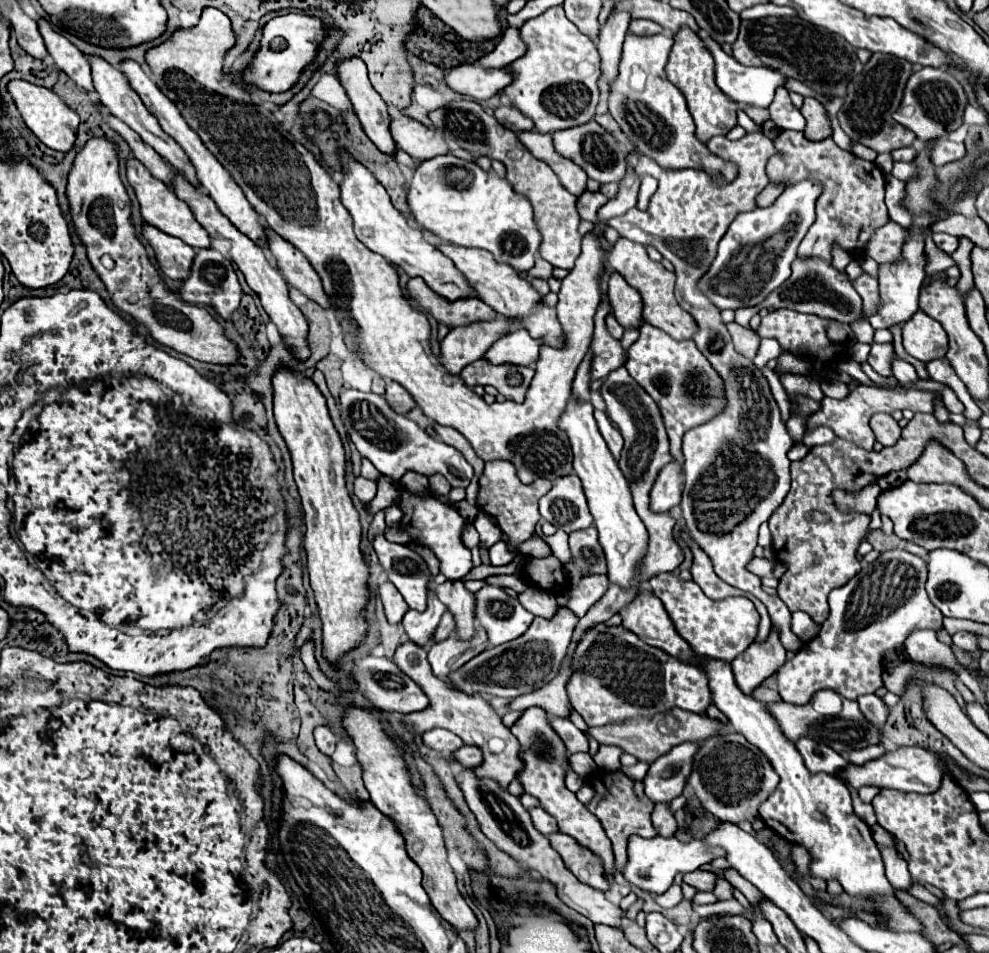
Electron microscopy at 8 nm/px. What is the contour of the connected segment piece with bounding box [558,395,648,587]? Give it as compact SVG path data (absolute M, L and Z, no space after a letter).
M572 395L568 399L566 411L558 419L558 427L570 439L570 447L574 453L574 471L578 473L578 477L582 481L582 487L584 487L584 493L588 499L588 507L594 517L594 525L598 529L598 539L606 553L608 579L612 583L618 583L620 587L630 587L632 579L636 577L634 567L640 563L640 559L644 557L646 547L648 547L648 531L632 505L628 481L624 479L618 463L614 461L612 453L608 451L608 447L598 431L592 403L580 401Z

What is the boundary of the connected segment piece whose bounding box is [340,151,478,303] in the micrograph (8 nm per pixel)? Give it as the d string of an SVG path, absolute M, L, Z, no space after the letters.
M340 151L340 159L344 163L344 183L340 187L342 203L352 215L356 237L374 253L402 267L410 277L422 277L436 295L448 299L450 303L464 297L478 297L470 283L464 281L464 275L460 275L460 271L454 267L454 263L434 245L430 245L418 227L410 227L398 209L394 209L386 189L374 179L374 175L364 165L354 161L346 151Z

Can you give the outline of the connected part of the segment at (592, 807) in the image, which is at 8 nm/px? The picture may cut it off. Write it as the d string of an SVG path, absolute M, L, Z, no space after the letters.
M594 769L590 773L590 777L586 779L592 787L594 787L594 797L588 803L588 811L592 815L596 815L596 819L602 823L608 839L612 841L612 851L614 851L614 859L616 859L616 873L624 871L624 863L628 861L628 839L632 835L640 835L644 839L656 837L656 829L650 821L652 815L652 803L650 799L644 795L644 783L642 781L634 781L630 779L626 773L622 771L606 771L606 769Z

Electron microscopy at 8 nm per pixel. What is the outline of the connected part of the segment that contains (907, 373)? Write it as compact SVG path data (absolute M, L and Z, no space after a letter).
M894 359L892 361L892 373L894 373L894 377L900 381L900 383L910 383L910 381L918 381L918 375L916 375L916 369L910 365L910 363L906 363L906 361L902 361L902 359Z

